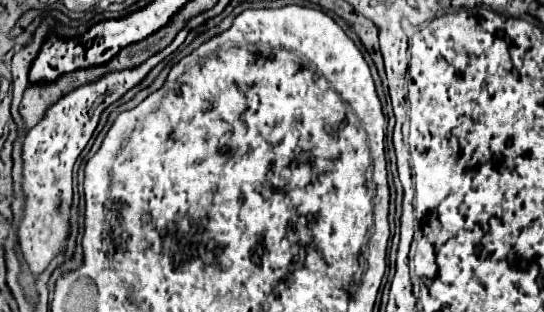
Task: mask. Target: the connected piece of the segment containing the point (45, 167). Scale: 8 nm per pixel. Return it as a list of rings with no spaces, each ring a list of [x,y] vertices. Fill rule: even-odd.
[[[185,24],[167,48],[153,54],[143,64],[127,70],[109,72],[93,82],[87,82],[85,86],[77,86],[77,90],[71,90],[69,94],[59,98],[53,106],[49,106],[49,110],[45,112],[45,118],[41,118],[41,122],[37,122],[37,126],[29,130],[23,144],[23,160],[25,160],[23,188],[25,188],[27,204],[25,204],[25,218],[19,226],[19,236],[21,236],[21,248],[25,254],[25,260],[33,274],[43,272],[45,266],[51,262],[51,258],[55,258],[63,250],[65,236],[69,232],[69,206],[73,198],[71,172],[77,156],[89,142],[101,112],[109,104],[119,100],[129,88],[139,84],[155,64],[159,64],[165,56],[175,52],[183,44],[187,34],[189,34],[189,26]]]

